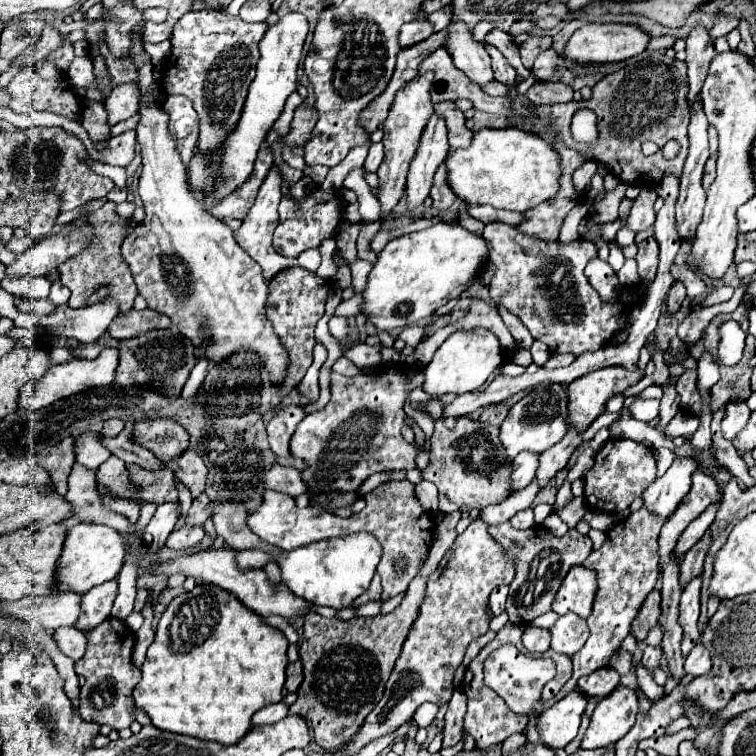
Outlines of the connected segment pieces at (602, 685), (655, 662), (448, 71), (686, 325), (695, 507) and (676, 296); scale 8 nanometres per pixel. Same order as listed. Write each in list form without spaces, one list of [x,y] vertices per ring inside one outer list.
[[[605,666],[605,668],[595,670],[593,674],[581,678],[577,682],[577,688],[581,692],[585,692],[587,696],[607,696],[617,688],[619,680],[621,680],[621,674],[615,668]]]
[[[649,646],[649,648],[645,650],[645,654],[643,654],[641,664],[643,664],[643,666],[649,670],[649,672],[653,672],[655,668],[659,668],[661,654],[663,654],[663,650],[661,650],[661,648],[653,648],[653,646]]]
[[[445,46],[437,48],[433,54],[429,54],[421,66],[419,74],[433,70],[435,72],[435,82],[431,88],[431,100],[433,102],[443,102],[443,100],[459,100],[467,98],[473,102],[475,110],[483,110],[489,114],[499,114],[503,118],[509,116],[511,104],[505,98],[493,98],[481,90],[475,82],[467,78],[465,72],[453,68],[453,58],[449,58],[449,50]]]
[[[741,286],[741,288],[735,290],[735,294],[733,294],[733,298],[731,298],[729,302],[715,304],[715,306],[707,306],[707,308],[703,308],[703,310],[699,310],[699,314],[695,312],[693,316],[687,316],[687,318],[681,322],[681,326],[679,326],[679,330],[677,330],[677,336],[679,336],[687,346],[691,346],[693,340],[697,342],[697,340],[701,338],[701,334],[703,334],[705,326],[709,324],[709,320],[711,320],[715,314],[719,314],[719,312],[733,312],[733,310],[739,306],[743,294],[745,294],[745,288]]]
[[[697,466],[697,470],[693,472],[691,482],[693,484],[691,484],[689,494],[683,498],[681,506],[671,514],[671,518],[661,528],[659,550],[657,550],[659,560],[665,560],[673,552],[673,548],[675,548],[681,532],[687,528],[687,524],[693,522],[709,504],[719,500],[717,482],[711,476],[707,476],[701,470],[701,466]]]
[[[675,280],[673,282],[673,286],[671,286],[671,290],[669,290],[669,294],[667,294],[667,312],[675,312],[675,310],[679,310],[681,308],[681,304],[683,304],[683,300],[685,300],[685,284],[683,282],[679,282],[679,280]]]

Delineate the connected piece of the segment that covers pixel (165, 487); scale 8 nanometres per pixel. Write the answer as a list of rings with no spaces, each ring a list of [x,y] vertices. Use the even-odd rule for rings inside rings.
[[[127,464],[127,470],[131,474],[131,480],[141,486],[141,492],[133,496],[137,502],[169,502],[177,500],[177,488],[175,478],[171,470],[145,470],[137,464]]]

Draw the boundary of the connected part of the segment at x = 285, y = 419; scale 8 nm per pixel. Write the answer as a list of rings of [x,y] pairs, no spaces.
[[[285,406],[281,408],[273,420],[267,424],[269,444],[271,450],[281,458],[291,458],[289,454],[289,438],[293,436],[293,430],[299,426],[299,422],[305,418],[303,406]]]

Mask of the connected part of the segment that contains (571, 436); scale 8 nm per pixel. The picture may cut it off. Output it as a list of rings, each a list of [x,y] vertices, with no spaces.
[[[569,430],[561,442],[557,442],[549,450],[545,450],[545,454],[541,454],[541,458],[539,458],[541,464],[537,468],[537,480],[539,480],[541,488],[547,486],[549,478],[553,478],[567,464],[569,456],[581,444],[581,440],[583,440],[583,432]]]

